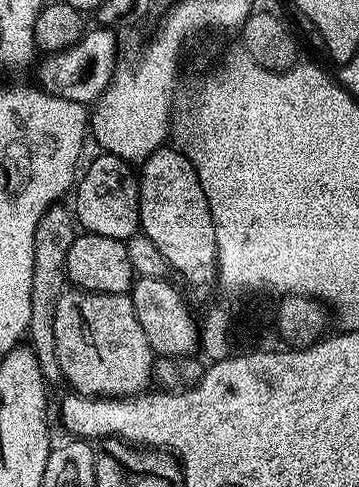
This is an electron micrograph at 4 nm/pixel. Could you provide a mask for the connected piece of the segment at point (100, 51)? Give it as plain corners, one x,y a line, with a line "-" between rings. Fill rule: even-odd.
100,25
94,28
94,31
86,30
81,39
70,48
50,54
36,64
35,83
40,90
82,105
93,105
97,102
112,80
113,71
118,64
119,45
117,49
116,30

